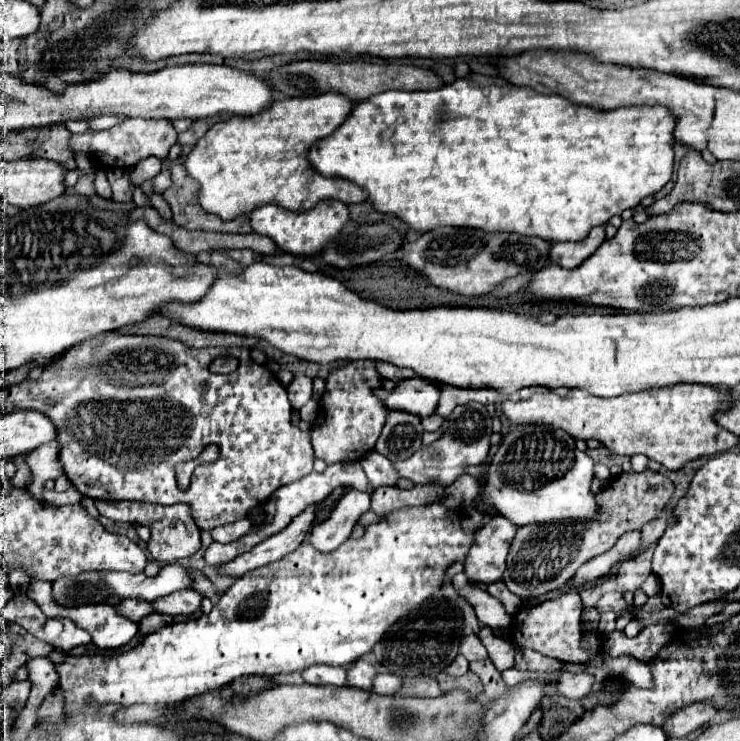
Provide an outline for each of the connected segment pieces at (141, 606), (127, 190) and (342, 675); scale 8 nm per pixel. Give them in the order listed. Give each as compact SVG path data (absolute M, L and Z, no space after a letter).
M131 598L131 600L121 600L117 606L117 612L121 616L127 616L129 620L135 620L139 622L143 616L151 614L151 602L145 602L145 600L137 600L137 598Z
M109 170L107 178L111 184L111 200L113 202L129 202L133 186L131 186L127 170Z
M311 666L303 672L307 684L331 684L331 686L345 686L347 684L347 670L341 666Z

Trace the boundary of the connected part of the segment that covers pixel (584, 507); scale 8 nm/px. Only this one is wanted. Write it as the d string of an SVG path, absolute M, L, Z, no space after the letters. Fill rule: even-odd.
M523 424L511 430L485 476L485 498L481 510L495 506L499 514L517 526L555 520L593 520L599 514L599 504L591 492L593 458L575 446L575 438L563 430L541 424Z

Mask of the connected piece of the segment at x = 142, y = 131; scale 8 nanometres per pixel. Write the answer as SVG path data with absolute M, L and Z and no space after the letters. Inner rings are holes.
M123 118L117 126L109 130L87 130L83 134L71 134L69 148L73 154L91 154L103 166L111 168L133 168L139 160L147 156L167 158L169 148L175 144L177 132L173 130L169 120L145 120L145 118Z

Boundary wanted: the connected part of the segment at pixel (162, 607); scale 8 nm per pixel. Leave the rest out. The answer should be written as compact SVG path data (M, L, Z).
M185 588L179 590L175 594L169 596L161 596L159 600L153 600L155 604L155 612L159 614L171 614L171 616L179 616L179 614L193 614L199 606L201 606L201 594L195 592L193 588Z

